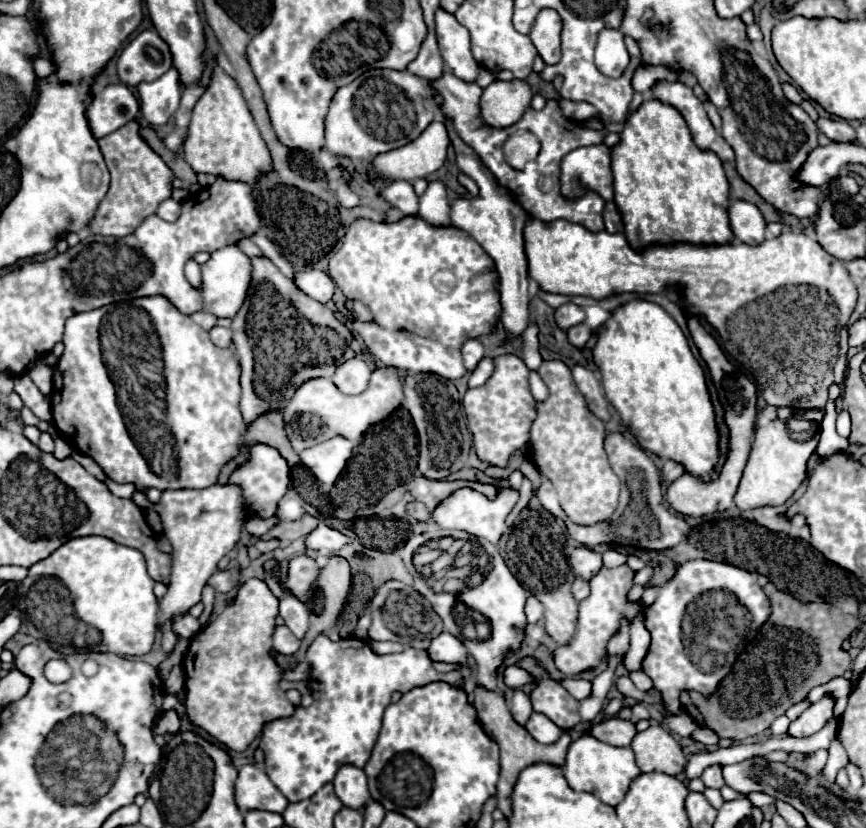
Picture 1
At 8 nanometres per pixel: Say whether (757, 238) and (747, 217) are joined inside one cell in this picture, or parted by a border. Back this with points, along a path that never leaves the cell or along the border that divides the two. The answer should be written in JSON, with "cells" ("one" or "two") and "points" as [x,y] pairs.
{"cells":"one","points":[[752,226]]}

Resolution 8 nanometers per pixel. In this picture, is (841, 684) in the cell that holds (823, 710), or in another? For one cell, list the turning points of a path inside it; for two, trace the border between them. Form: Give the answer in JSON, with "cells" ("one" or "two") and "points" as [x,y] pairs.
{"cells":"two","points":[[810,703],[818,702],[820,699],[822,699],[823,696],[831,695],[832,699],[835,700],[835,706],[833,710],[834,718]]}

